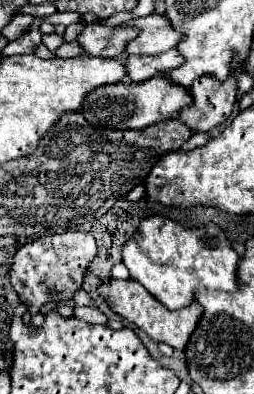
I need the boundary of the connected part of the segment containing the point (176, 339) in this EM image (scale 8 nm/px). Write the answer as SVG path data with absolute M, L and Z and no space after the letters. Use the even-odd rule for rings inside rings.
M112 278L110 282L98 286L98 294L100 294L100 298L104 298L108 302L108 306L118 316L136 324L154 342L166 342L176 350L184 350L184 344L188 342L188 336L192 334L192 328L196 328L196 320L200 318L198 302L192 302L190 306L180 308L180 310L168 310L162 304L156 304L156 300L152 300L152 296L148 296L148 292L144 292L144 288L140 288L140 284L136 284L136 280L130 280L130 278L128 280Z

